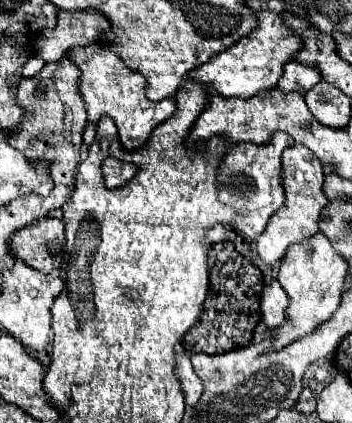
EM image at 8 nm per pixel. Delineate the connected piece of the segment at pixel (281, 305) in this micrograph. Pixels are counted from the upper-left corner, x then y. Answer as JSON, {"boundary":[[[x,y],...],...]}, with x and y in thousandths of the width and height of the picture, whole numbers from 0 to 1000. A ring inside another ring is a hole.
{"boundary":[[[770,664],[770,674],[753,678],[741,697],[741,754],[759,764],[759,773],[781,778],[815,754],[815,726],[815,693],[793,674],[793,664]]]}

